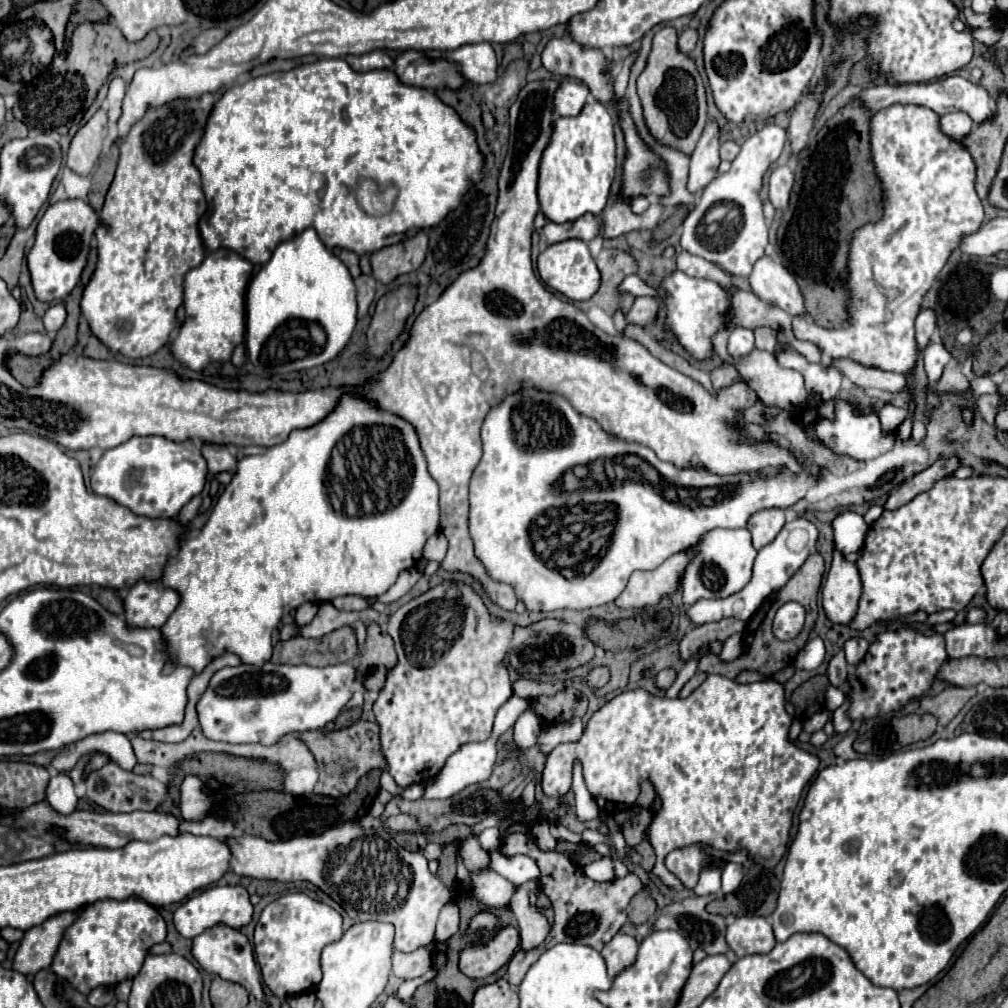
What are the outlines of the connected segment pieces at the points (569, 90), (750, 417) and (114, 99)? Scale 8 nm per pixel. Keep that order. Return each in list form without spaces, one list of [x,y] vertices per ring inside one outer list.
[[[562,82],[556,92],[556,114],[558,116],[578,116],[590,96],[590,88],[582,82]]]
[[[756,402],[754,406],[742,410],[742,418],[746,422],[760,422],[762,424],[762,416],[760,416],[760,410],[762,410],[762,402]]]
[[[114,78],[110,82],[110,90],[108,90],[108,118],[112,124],[118,122],[120,114],[122,114],[122,100],[124,100],[124,94],[126,94],[126,84],[120,80],[120,78]]]

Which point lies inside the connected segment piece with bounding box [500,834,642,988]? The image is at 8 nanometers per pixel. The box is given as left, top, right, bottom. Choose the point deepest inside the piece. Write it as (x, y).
(586, 912)

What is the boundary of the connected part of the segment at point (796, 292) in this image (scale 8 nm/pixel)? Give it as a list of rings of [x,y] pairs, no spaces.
[[[764,256],[754,264],[754,272],[750,274],[750,286],[758,298],[776,304],[790,316],[808,314],[804,294],[796,278],[788,272],[786,266],[772,260],[770,256]]]

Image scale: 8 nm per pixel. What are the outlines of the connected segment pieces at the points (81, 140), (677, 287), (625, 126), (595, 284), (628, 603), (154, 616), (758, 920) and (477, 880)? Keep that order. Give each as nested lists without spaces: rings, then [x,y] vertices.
[[[98,110],[92,120],[82,126],[72,138],[66,166],[78,176],[90,176],[104,148],[108,136],[108,118],[104,110]]]
[[[676,270],[672,276],[662,280],[662,290],[668,292],[666,300],[666,314],[668,322],[666,328],[672,328],[678,334],[680,344],[698,360],[706,358],[712,350],[710,336],[728,322],[728,308],[730,308],[730,296],[728,292],[710,278],[690,278],[684,272]]]
[[[628,102],[620,106],[622,130],[626,136],[626,164],[624,164],[624,196],[632,198],[638,194],[660,196],[668,194],[668,178],[664,166],[654,150],[648,150],[628,114]]]
[[[564,240],[558,244],[548,246],[540,256],[538,256],[538,272],[540,278],[546,282],[548,288],[568,296],[570,300],[590,300],[596,290],[600,288],[600,270],[594,262],[594,258],[590,256],[588,244],[582,240]]]
[[[682,550],[664,560],[654,570],[636,570],[626,590],[616,598],[618,608],[644,608],[656,606],[662,598],[682,592],[682,576],[694,558],[694,550]]]
[[[138,580],[124,598],[126,622],[130,626],[160,628],[178,608],[180,596],[176,590],[166,588],[160,580]]]
[[[742,916],[728,926],[728,946],[738,958],[748,954],[768,954],[776,946],[772,924],[764,916]]]
[[[480,870],[472,874],[472,894],[484,902],[488,908],[500,908],[508,906],[512,894],[514,894],[514,884],[496,874],[494,870]]]

